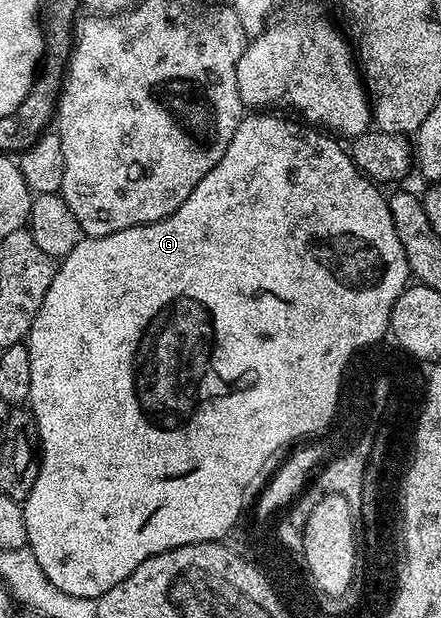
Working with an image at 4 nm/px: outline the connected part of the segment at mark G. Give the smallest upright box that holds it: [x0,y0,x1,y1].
[22,113,411,601]

